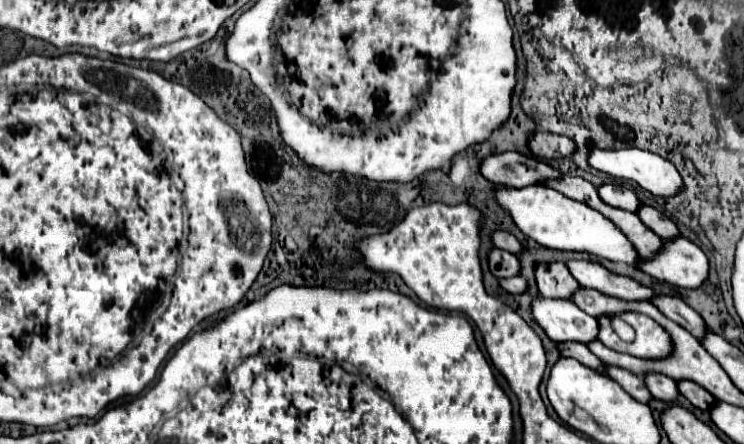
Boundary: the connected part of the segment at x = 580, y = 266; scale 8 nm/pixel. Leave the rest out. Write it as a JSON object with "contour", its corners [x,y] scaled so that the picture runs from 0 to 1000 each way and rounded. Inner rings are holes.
{"contour":[[[767,586],[762,590],[767,617],[773,622],[773,631],[792,653],[802,653],[813,667],[824,667],[832,676],[875,676],[883,667],[883,658],[878,649],[870,649],[843,622],[829,622],[819,608],[813,608],[808,595],[800,590],[789,590],[789,586]]]}

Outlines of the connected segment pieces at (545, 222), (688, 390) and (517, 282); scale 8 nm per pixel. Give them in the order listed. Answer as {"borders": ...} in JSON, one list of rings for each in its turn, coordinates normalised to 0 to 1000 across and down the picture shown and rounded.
{"borders":[[[[668,419],[668,455],[690,486],[698,518],[716,536],[722,550],[762,568],[789,568],[821,590],[837,590],[856,599],[864,581],[848,554],[845,536],[808,477],[757,441],[754,432],[735,419],[708,419],[708,423],[681,423]]],[[[923,856],[913,860],[913,883],[915,883],[934,919],[948,923],[948,928],[953,928],[953,923],[958,919],[958,910],[964,905],[953,883],[948,883],[948,878],[945,878],[942,869],[937,869],[934,860],[923,860]]],[[[690,622],[690,626],[679,626],[673,631],[673,644],[687,658],[687,662],[703,662],[708,658],[708,631],[703,622]]]]}

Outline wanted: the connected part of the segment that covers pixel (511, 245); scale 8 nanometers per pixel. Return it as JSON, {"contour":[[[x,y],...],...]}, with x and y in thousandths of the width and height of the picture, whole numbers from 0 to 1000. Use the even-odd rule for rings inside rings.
{"contour":[[[668,518],[668,523],[663,523],[663,550],[668,554],[668,559],[673,559],[673,563],[681,563],[681,568],[690,568],[690,572],[698,572],[700,563],[703,563],[703,554],[700,554],[700,545],[690,532],[690,527],[684,527],[684,523],[676,523],[676,518]]]}

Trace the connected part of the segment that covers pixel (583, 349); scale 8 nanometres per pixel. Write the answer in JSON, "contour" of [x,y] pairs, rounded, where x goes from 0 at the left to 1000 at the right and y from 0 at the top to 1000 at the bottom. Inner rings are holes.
{"contour":[[[757,770],[757,775],[751,775],[751,793],[754,793],[754,802],[773,806],[784,824],[792,824],[794,833],[800,833],[805,842],[813,842],[813,820],[808,811],[802,811],[802,802],[786,775],[778,775],[778,770]]]}

